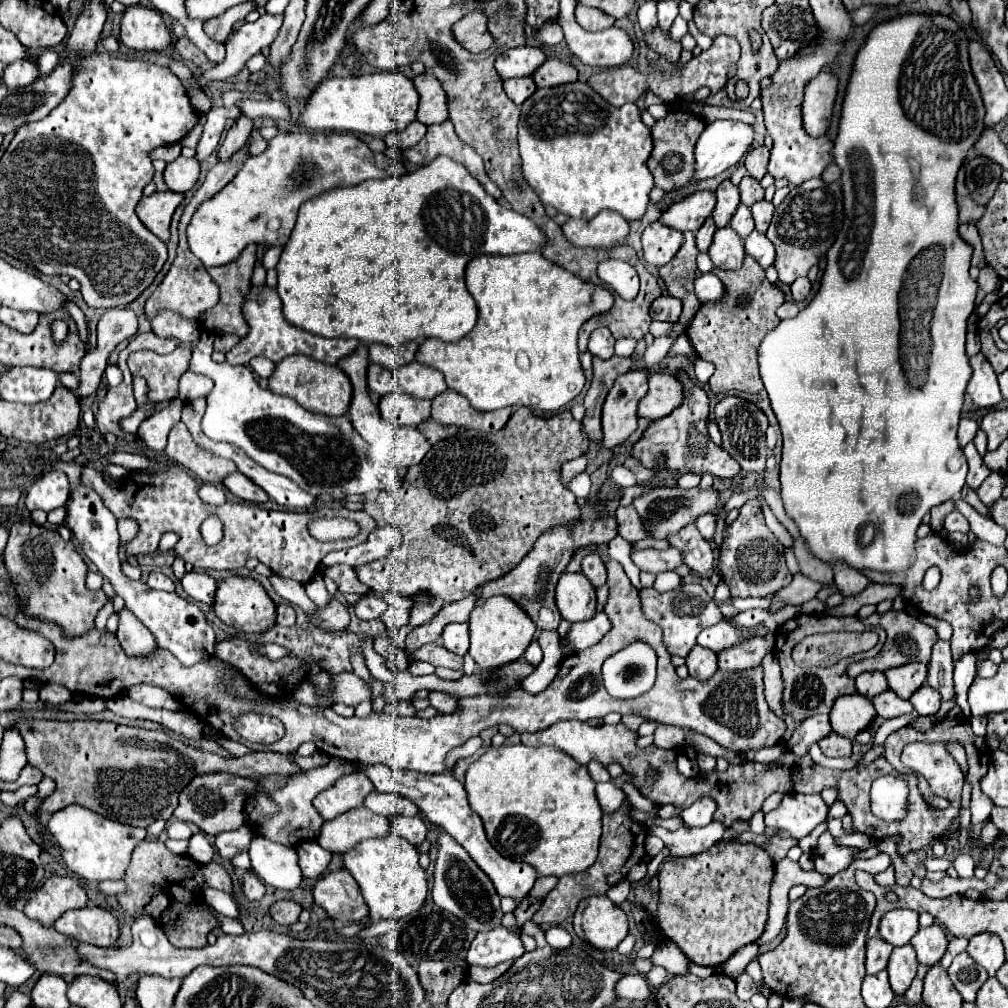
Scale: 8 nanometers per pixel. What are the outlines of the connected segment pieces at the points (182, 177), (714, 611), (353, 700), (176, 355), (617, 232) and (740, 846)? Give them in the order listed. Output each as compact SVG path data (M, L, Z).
M178 157L166 165L164 183L168 185L170 191L186 193L194 187L194 183L198 181L198 175L200 175L200 163L196 159Z
M684 583L678 589L672 589L666 593L658 593L652 587L644 587L639 591L639 597L646 618L662 627L662 631L664 631L662 641L670 655L686 657L690 653L690 649L696 645L698 633L702 629L722 621L722 613L718 609L718 605L714 603L712 597L708 597L708 593L698 583Z
M340 673L334 675L334 695L340 695L342 703L356 707L358 703L370 699L370 685L354 673Z
M178 345L168 355L154 351L136 351L128 357L128 367L134 377L144 377L148 383L148 399L152 403L178 395L178 381L188 369L190 347Z
M600 211L592 219L568 219L562 225L566 239L580 247L608 249L622 243L630 231L628 221L616 211Z
M716 843L708 851L692 857L666 859L658 873L660 877L660 905L658 905L658 927L660 931L674 941L680 951L696 965L718 967L732 953L742 949L748 943L756 943L768 921L770 905L770 885L774 877L774 863L770 855L752 843Z

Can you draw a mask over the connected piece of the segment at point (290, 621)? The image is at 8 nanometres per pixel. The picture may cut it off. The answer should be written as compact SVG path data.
M288 603L278 605L278 609L276 609L276 623L282 625L282 627L292 627L296 623L296 613L294 613L294 609Z

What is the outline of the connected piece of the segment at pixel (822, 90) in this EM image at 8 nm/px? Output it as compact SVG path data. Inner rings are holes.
M826 71L818 73L804 87L802 121L804 121L804 131L810 137L820 137L826 133L836 95L838 95L838 79Z

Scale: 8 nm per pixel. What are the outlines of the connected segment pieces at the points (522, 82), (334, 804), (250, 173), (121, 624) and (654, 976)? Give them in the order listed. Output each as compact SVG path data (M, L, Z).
M522 77L522 79L508 79L502 83L504 93L516 103L522 105L534 91L536 91L536 83L532 81L532 77Z
M354 771L346 777L340 777L326 791L320 791L314 797L314 807L324 817L324 821L330 821L348 809L360 807L370 791L374 791L372 781L362 771Z
M278 133L264 153L248 157L238 175L196 209L188 225L190 251L204 267L218 267L234 261L248 243L286 245L304 201L332 187L392 177L394 171L396 163L390 157L384 153L376 157L364 141L350 133Z
M122 607L122 611L118 611L118 641L122 643L124 651L130 657L144 657L144 655L152 655L156 649L156 641L152 637L152 633L148 633L148 629L142 625L142 621L136 619L136 615L132 611L128 611L126 607Z
M654 967L654 969L646 975L646 979L650 981L650 985L652 985L654 989L658 989L658 987L662 987L662 985L664 985L667 975L668 973L664 967Z

